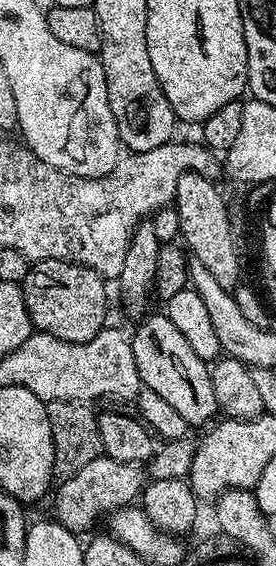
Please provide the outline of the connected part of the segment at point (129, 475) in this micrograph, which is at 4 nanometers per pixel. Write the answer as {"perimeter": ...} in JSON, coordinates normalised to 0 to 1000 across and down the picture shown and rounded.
{"perimeter":[[[362,802],[337,809],[312,823],[293,823],[279,837],[254,841],[246,848],[225,850],[196,864],[199,905],[196,917],[214,920],[275,943],[326,942],[359,912],[391,913],[431,898],[486,892],[514,878],[518,857],[525,853],[525,834],[500,820],[467,816],[424,816],[409,809]]]}

